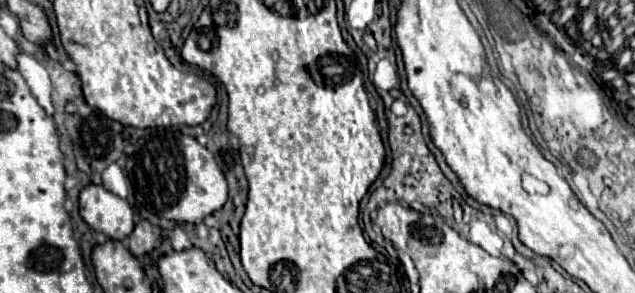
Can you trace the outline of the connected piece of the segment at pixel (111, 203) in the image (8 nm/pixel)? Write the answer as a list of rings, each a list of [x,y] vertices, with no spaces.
[[[90,184],[80,192],[80,216],[84,222],[110,240],[124,240],[134,230],[130,204],[104,186]]]

